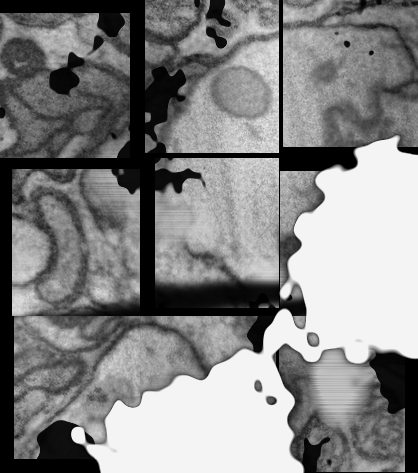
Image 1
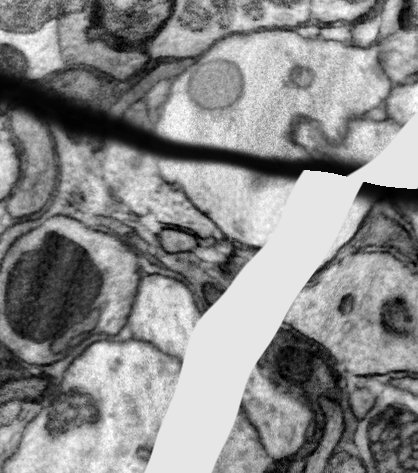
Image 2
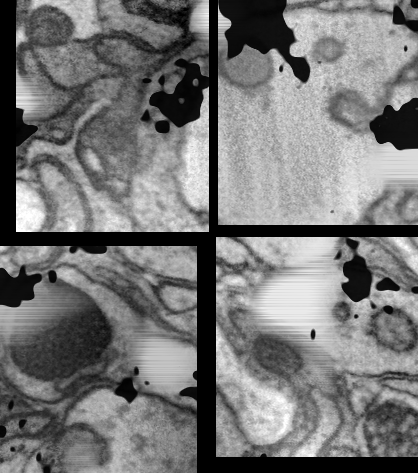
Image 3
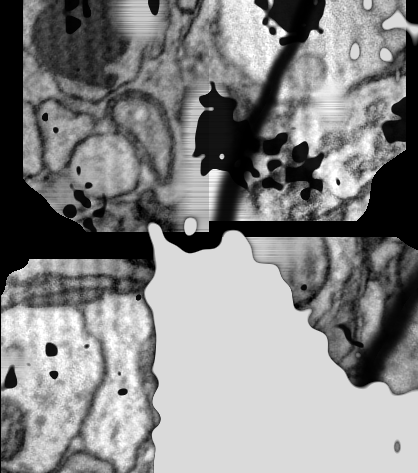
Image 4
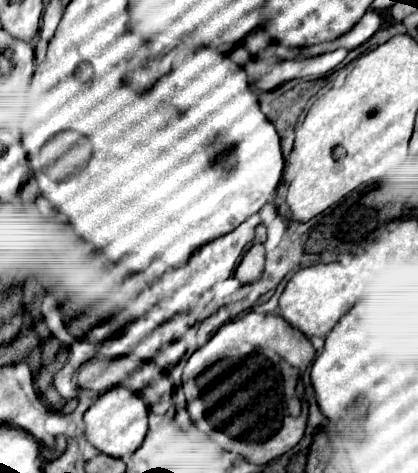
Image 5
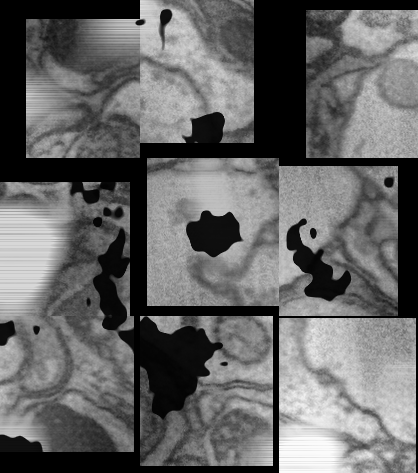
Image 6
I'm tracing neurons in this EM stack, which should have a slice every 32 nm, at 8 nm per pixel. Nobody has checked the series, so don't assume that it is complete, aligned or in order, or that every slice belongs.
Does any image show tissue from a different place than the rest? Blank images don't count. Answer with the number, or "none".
none

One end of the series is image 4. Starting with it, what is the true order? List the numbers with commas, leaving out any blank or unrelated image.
4, 6, 3, 2, 5, 1

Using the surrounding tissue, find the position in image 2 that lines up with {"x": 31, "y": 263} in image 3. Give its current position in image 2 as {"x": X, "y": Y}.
{"x": 25, "y": 212}

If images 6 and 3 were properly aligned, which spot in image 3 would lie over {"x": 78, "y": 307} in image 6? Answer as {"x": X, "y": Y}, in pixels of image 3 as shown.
{"x": 103, "y": 120}

